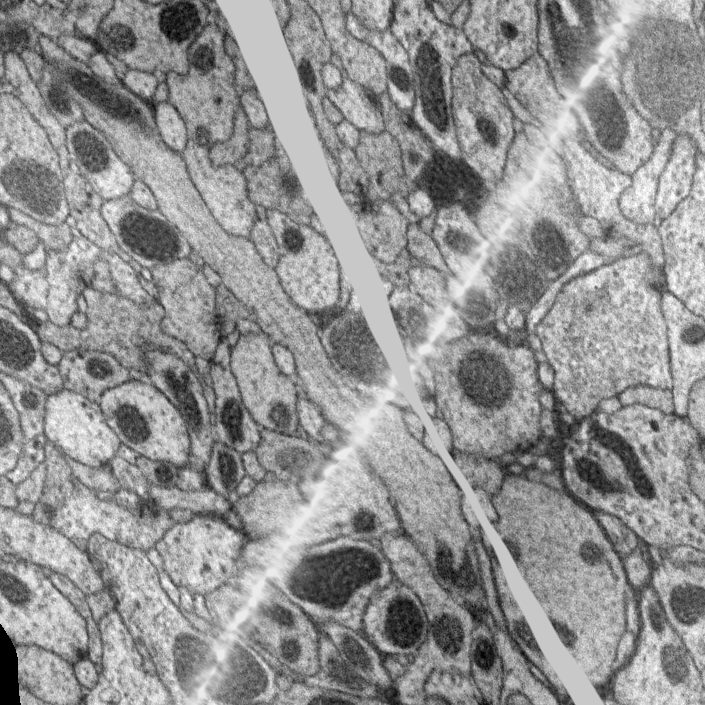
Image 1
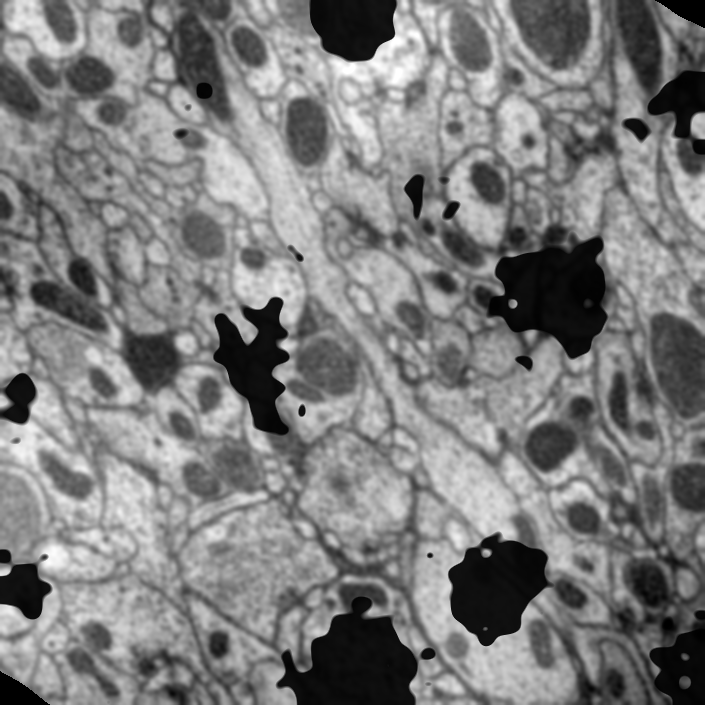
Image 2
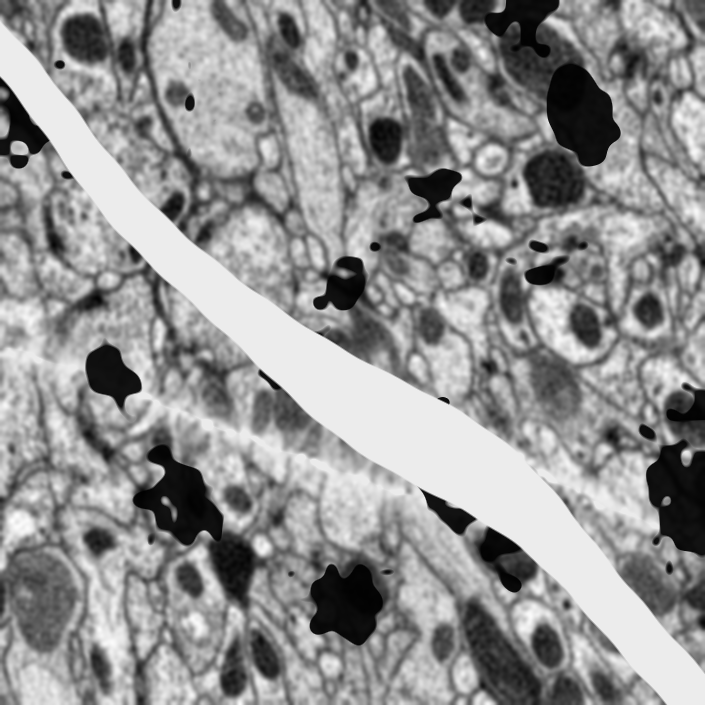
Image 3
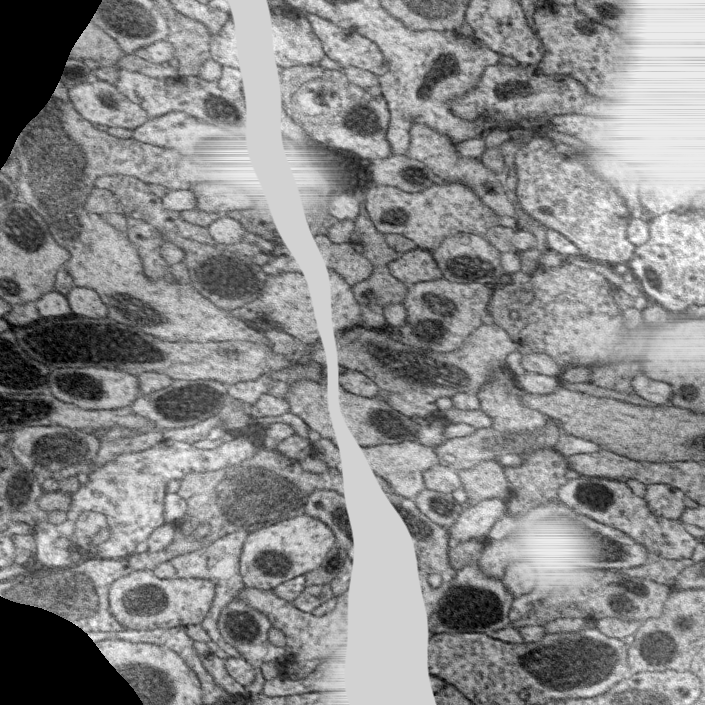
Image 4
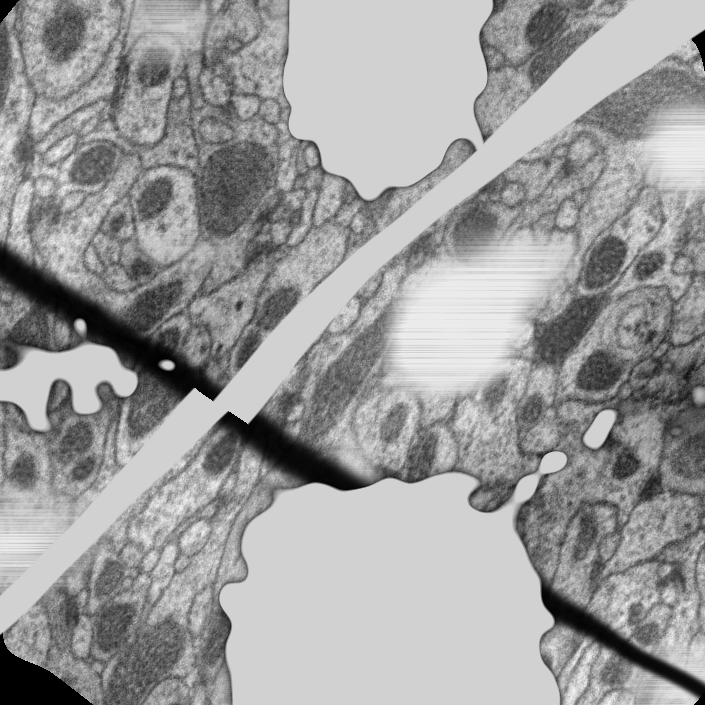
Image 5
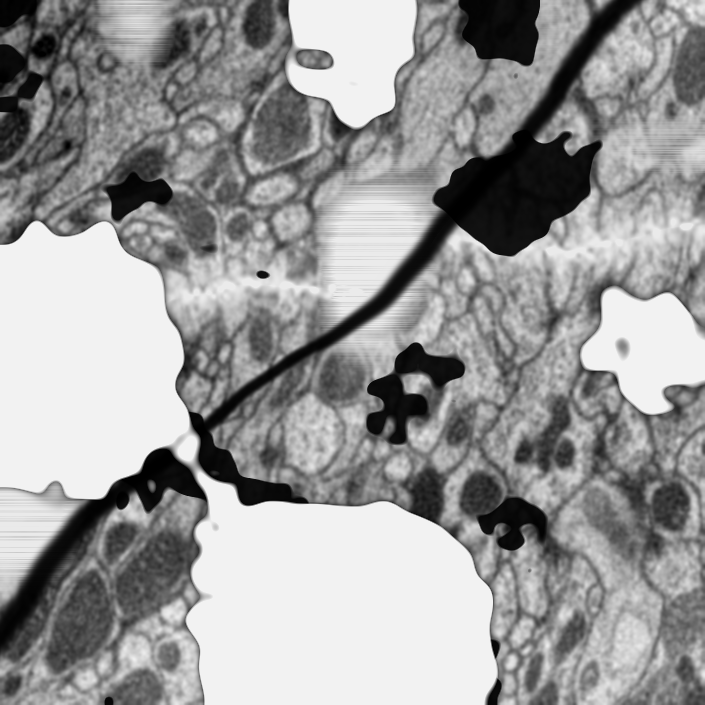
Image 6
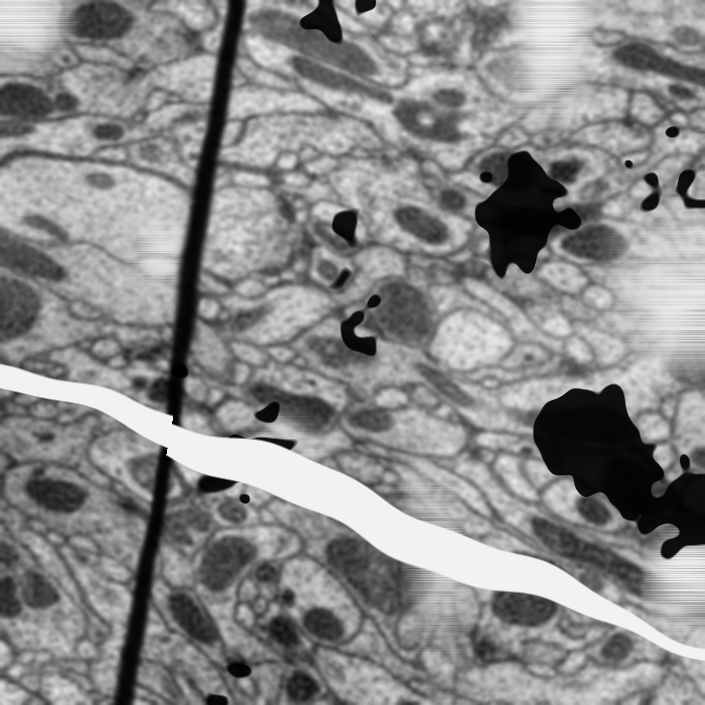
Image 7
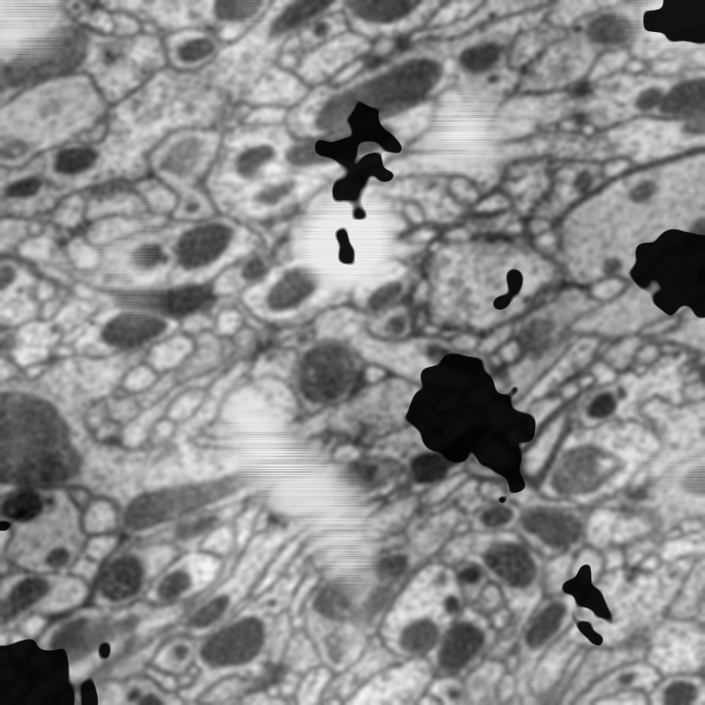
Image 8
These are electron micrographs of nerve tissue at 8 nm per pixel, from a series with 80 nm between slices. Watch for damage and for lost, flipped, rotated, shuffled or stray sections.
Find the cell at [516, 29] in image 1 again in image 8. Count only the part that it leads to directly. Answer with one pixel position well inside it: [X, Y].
[102, 233]

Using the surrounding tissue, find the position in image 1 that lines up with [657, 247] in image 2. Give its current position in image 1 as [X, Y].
[116, 604]

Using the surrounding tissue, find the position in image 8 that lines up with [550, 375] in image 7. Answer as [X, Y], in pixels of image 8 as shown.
[192, 451]

